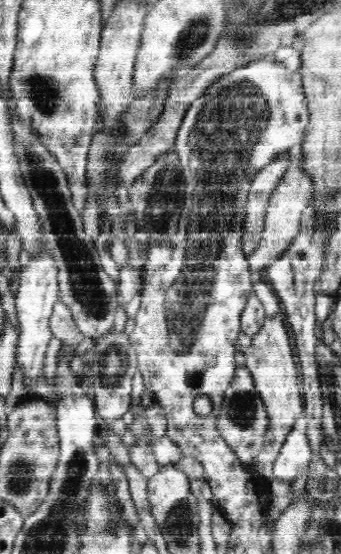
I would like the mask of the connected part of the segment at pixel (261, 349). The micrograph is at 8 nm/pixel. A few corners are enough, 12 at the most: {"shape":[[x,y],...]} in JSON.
{"shape":[[282,313],[243,353],[269,419],[256,470],[267,479],[304,411]]}

